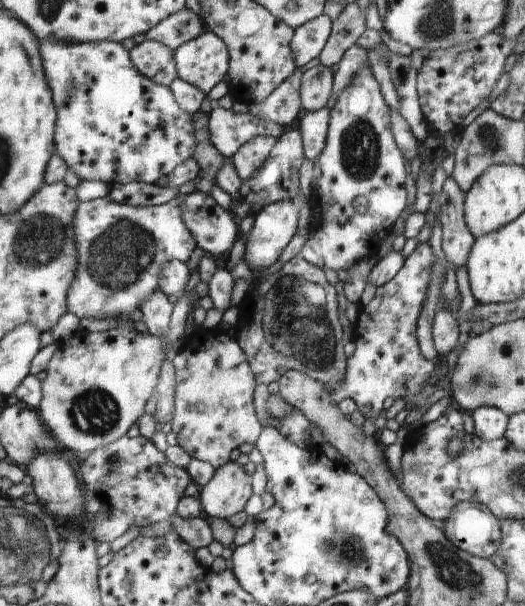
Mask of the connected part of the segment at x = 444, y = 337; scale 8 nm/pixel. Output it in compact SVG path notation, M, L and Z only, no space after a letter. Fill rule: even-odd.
M444 307L432 320L432 338L439 357L445 358L459 345L458 337L457 317Z

